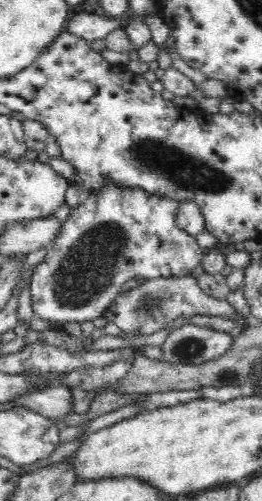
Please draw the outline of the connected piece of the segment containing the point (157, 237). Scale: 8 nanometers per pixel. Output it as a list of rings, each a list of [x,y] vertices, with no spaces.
[[[106,184],[97,192],[92,192],[88,198],[80,202],[78,206],[71,210],[69,218],[62,223],[59,234],[55,240],[46,247],[46,255],[33,271],[31,276],[30,293],[32,300],[32,308],[34,313],[42,319],[49,319],[53,323],[62,324],[68,321],[84,322],[93,321],[96,317],[102,317],[105,311],[110,307],[110,304],[121,293],[121,287],[132,278],[171,278],[191,274],[198,265],[201,264],[201,259],[205,256],[204,245],[198,244],[197,237],[194,237],[188,232],[182,230],[176,224],[176,215],[178,215],[178,205],[180,202],[176,199],[170,199],[162,196],[155,196],[136,187],[122,187],[118,184]]]

